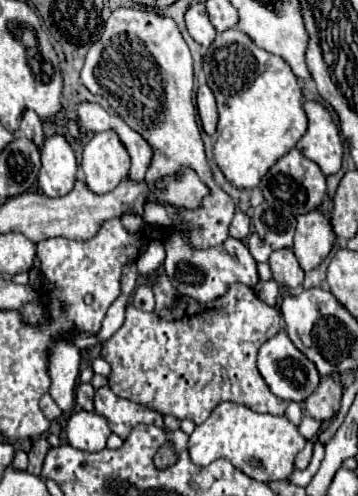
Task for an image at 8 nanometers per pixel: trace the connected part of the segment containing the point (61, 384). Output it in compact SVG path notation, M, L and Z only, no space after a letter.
M60 340L50 350L50 396L64 414L70 414L74 408L74 388L80 374L80 350Z

